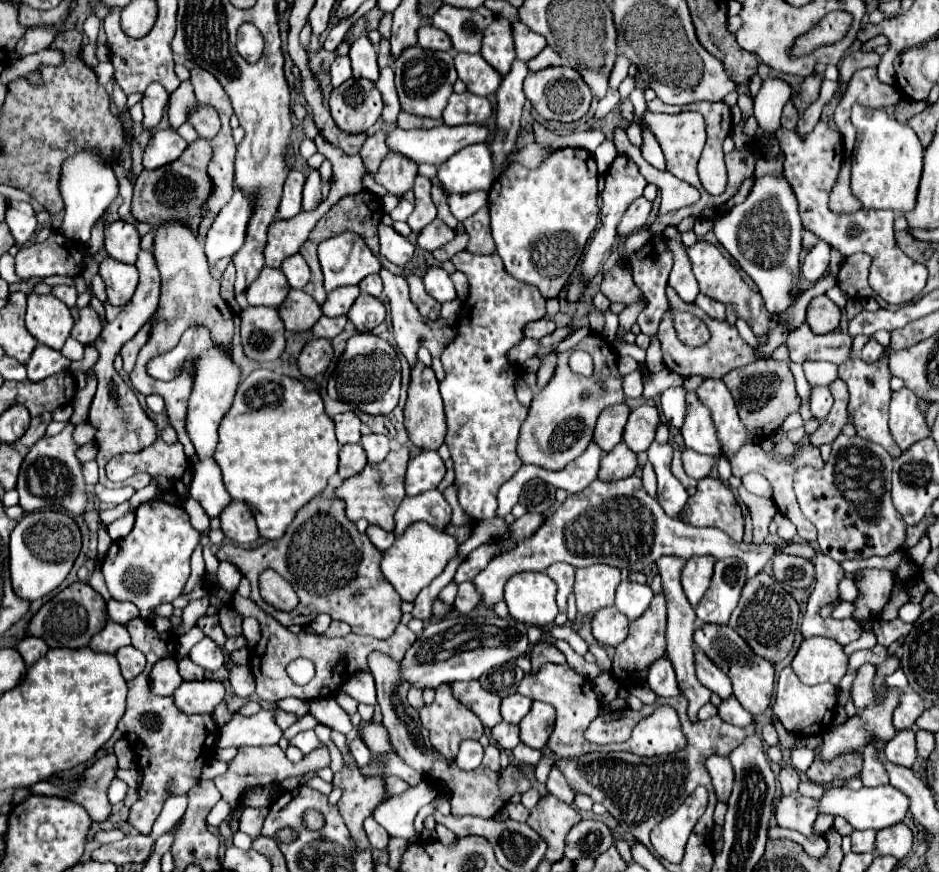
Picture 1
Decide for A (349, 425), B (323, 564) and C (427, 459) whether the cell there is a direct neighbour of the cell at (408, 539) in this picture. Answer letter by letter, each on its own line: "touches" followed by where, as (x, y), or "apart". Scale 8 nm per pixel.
A: apart
B: touches (388, 580)
C: apart

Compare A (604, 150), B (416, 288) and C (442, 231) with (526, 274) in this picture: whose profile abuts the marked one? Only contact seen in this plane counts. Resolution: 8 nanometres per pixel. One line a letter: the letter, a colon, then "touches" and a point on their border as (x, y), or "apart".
A: touches (595, 163)
B: apart
C: apart

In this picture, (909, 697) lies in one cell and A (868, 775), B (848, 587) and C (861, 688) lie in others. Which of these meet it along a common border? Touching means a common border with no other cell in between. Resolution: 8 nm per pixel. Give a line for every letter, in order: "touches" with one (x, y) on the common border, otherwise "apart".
A: apart
B: apart
C: apart

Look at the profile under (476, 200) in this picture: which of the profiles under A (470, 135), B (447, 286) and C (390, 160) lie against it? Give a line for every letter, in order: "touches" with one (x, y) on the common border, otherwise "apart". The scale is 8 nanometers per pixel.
A: apart
B: apart
C: apart

